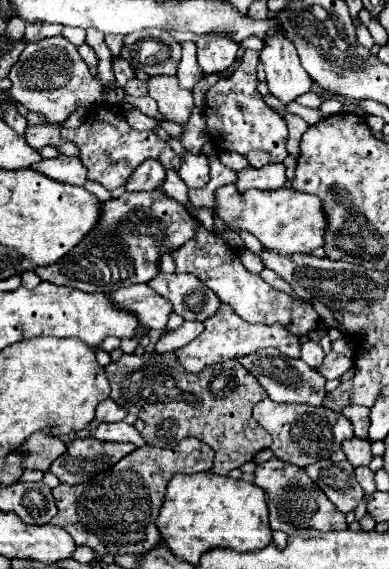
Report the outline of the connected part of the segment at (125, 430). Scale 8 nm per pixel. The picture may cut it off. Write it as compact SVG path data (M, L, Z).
M126 422L98 424L94 430L90 430L88 436L100 442L132 442L136 446L144 446L144 438L140 436L140 432Z

